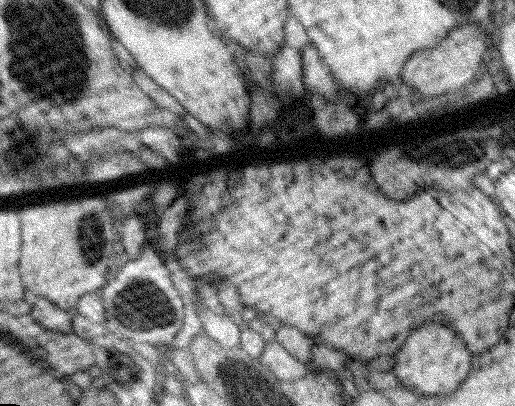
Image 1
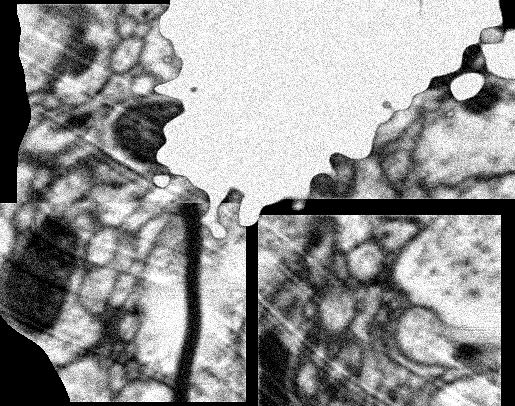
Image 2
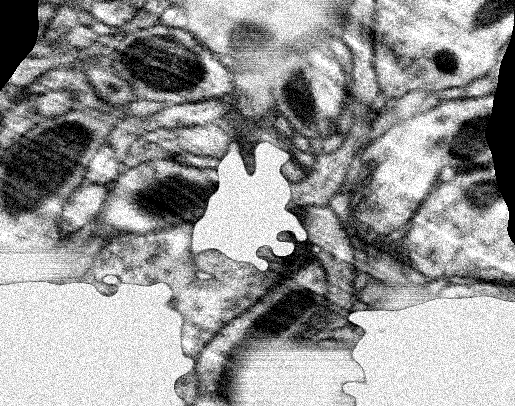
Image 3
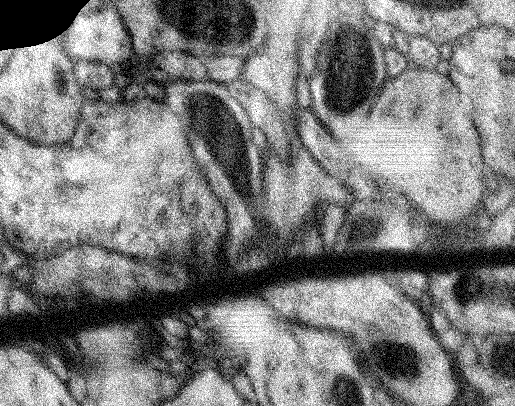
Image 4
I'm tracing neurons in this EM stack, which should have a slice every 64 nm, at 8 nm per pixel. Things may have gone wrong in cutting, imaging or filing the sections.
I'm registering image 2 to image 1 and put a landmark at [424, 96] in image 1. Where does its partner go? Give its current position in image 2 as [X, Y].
[392, 330]

